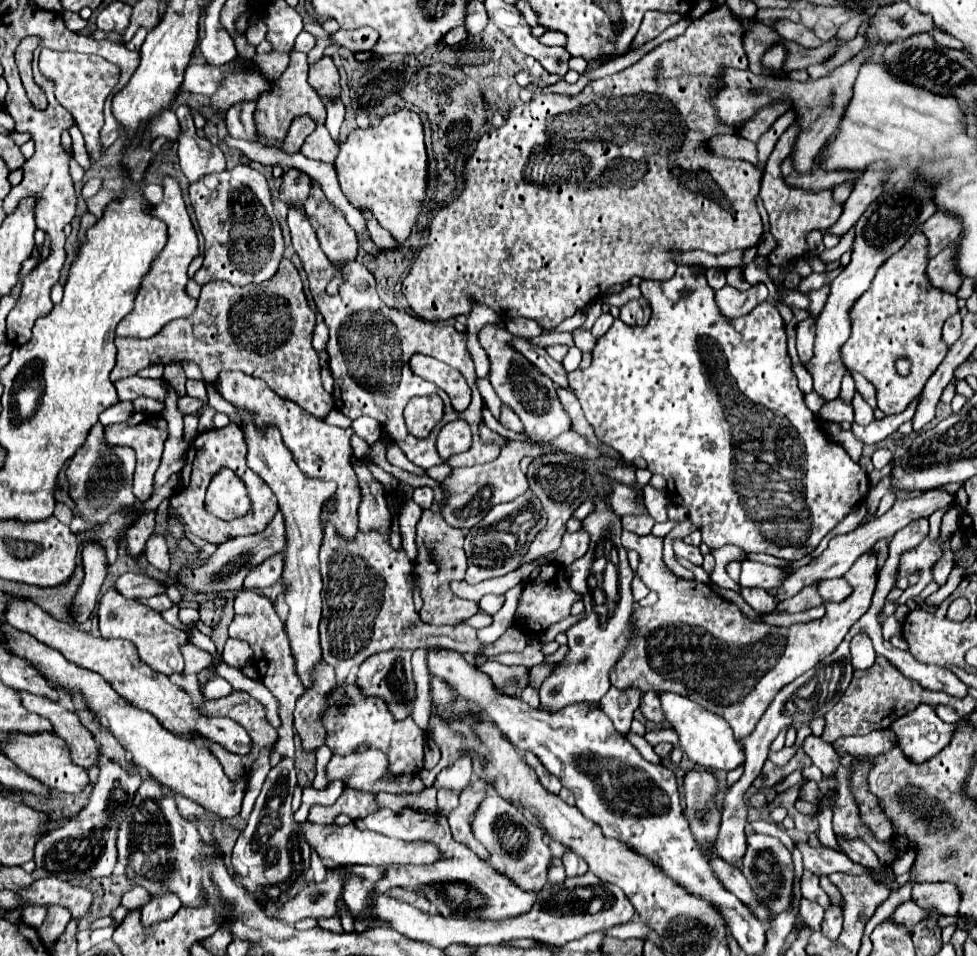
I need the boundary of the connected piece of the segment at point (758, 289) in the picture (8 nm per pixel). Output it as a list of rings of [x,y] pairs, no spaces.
[[[754,284],[748,290],[736,290],[732,286],[724,286],[716,292],[716,300],[718,306],[722,308],[724,316],[744,316],[746,312],[750,312],[750,308],[754,308],[754,304],[766,301],[766,284]]]

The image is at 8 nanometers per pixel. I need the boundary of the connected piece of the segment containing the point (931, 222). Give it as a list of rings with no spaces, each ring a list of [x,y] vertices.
[[[936,212],[920,226],[920,232],[928,240],[926,250],[928,250],[928,258],[932,258],[958,238],[958,224],[954,224],[954,220],[946,220],[942,212]]]

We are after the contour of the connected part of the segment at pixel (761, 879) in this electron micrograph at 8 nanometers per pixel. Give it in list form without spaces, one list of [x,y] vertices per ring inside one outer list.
[[[750,834],[748,836],[748,850],[746,850],[746,856],[742,858],[742,864],[744,864],[742,874],[748,878],[752,892],[758,894],[760,902],[770,910],[770,916],[778,916],[778,914],[792,908],[794,864],[792,864],[790,850],[778,838],[770,838],[764,834]]]

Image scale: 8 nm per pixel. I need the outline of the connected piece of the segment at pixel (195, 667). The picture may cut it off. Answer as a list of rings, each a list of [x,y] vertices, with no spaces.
[[[186,644],[180,650],[182,650],[184,662],[186,662],[186,668],[184,668],[186,674],[198,674],[198,672],[202,672],[204,668],[208,668],[212,664],[212,654],[204,652],[204,650],[200,650],[192,644]]]

